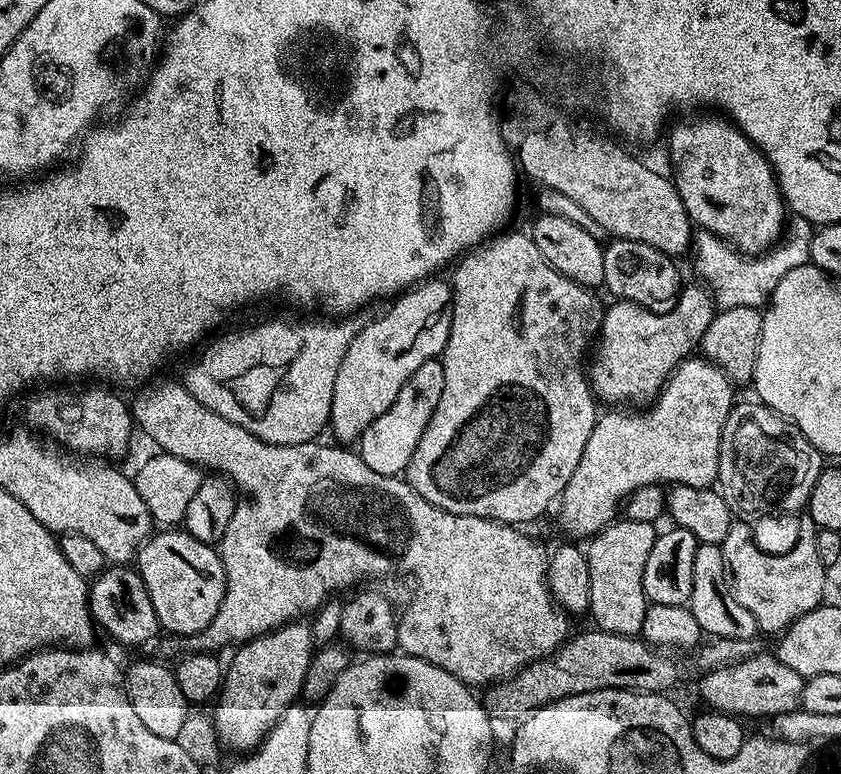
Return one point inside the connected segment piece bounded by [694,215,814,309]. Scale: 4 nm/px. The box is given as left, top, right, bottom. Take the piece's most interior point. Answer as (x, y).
(732, 278)

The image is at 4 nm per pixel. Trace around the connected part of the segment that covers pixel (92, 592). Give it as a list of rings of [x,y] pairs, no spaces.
[[[132,566],[105,567],[104,571],[91,581],[88,590],[88,609],[92,612],[92,623],[97,629],[120,644],[144,644],[147,640],[154,639],[156,632],[161,631],[158,614],[154,614],[154,602],[150,602],[150,594],[146,590],[146,582],[142,582],[140,573]]]

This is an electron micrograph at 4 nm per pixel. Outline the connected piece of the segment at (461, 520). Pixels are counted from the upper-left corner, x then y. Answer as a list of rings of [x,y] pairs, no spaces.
[[[179,379],[176,380],[156,380],[145,383],[139,389],[133,400],[130,400],[130,411],[133,421],[157,444],[161,453],[177,456],[183,460],[189,460],[201,470],[207,470],[212,474],[219,474],[227,478],[239,492],[239,499],[236,501],[234,516],[230,518],[230,526],[226,526],[226,534],[221,538],[218,545],[220,561],[224,567],[224,597],[222,606],[218,606],[218,614],[214,614],[214,622],[206,626],[196,636],[187,637],[187,647],[194,652],[215,653],[216,648],[224,648],[227,644],[231,646],[239,645],[241,642],[252,640],[256,636],[264,636],[267,632],[273,632],[283,624],[291,624],[304,618],[304,615],[315,613],[324,605],[328,599],[335,597],[337,593],[355,589],[365,582],[376,582],[379,576],[388,576],[391,572],[413,572],[416,575],[416,593],[412,596],[412,601],[405,606],[404,612],[399,613],[397,622],[397,642],[398,648],[405,656],[422,658],[458,678],[464,684],[477,686],[491,686],[501,680],[507,680],[521,668],[533,660],[543,660],[545,656],[553,655],[560,645],[569,639],[568,632],[569,613],[565,612],[556,599],[553,598],[551,590],[548,588],[548,559],[549,549],[544,549],[532,536],[527,536],[527,531],[521,530],[514,524],[503,524],[500,520],[490,518],[478,518],[477,516],[467,516],[466,514],[450,514],[422,498],[418,490],[414,490],[407,479],[397,476],[387,476],[378,474],[377,471],[370,470],[363,458],[351,447],[337,446],[332,444],[320,444],[321,442],[309,442],[306,444],[267,444],[265,440],[259,440],[250,430],[222,418],[222,414],[214,414],[194,394],[190,394],[187,388]]]

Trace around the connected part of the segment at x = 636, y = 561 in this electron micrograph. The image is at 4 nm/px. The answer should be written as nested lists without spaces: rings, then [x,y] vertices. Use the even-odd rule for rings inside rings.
[[[620,518],[607,524],[587,541],[586,555],[590,570],[588,612],[599,631],[623,636],[641,635],[644,612],[650,603],[644,597],[642,578],[646,574],[646,558],[650,558],[650,550],[654,550],[657,535],[656,524]]]

